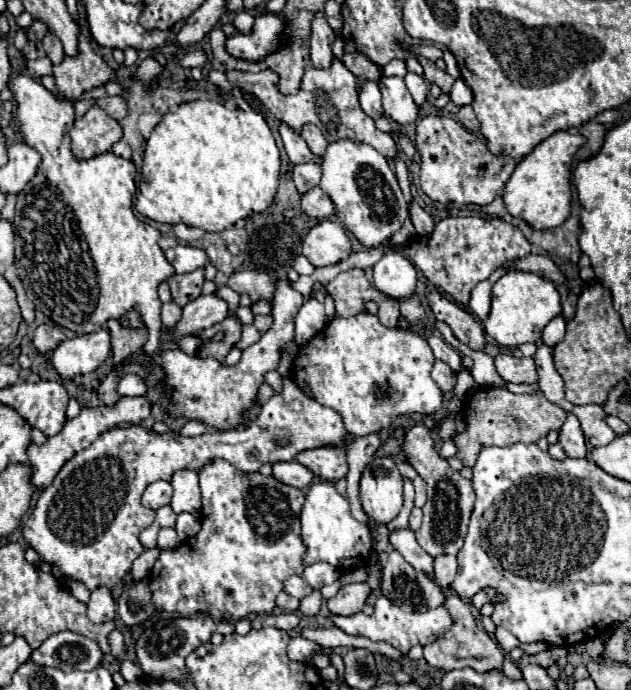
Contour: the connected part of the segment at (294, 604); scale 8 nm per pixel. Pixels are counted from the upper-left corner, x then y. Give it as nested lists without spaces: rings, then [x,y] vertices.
[[[281,591],[281,593],[277,595],[277,607],[279,607],[281,611],[289,611],[289,613],[293,613],[293,611],[299,609],[299,601],[297,601],[295,597],[287,595],[285,591]]]

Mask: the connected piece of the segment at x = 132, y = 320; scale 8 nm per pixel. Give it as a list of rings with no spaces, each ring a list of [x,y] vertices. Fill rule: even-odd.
[[[127,311],[121,319],[119,319],[121,327],[145,327],[145,321],[141,319],[139,311]]]

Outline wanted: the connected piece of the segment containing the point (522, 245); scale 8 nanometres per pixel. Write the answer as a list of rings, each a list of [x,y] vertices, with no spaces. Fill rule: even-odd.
[[[449,217],[449,219],[443,219],[435,225],[435,231],[433,235],[429,237],[421,237],[419,241],[411,239],[409,243],[405,243],[403,247],[403,255],[415,263],[415,267],[419,267],[423,271],[423,275],[435,285],[435,287],[441,287],[443,291],[447,291],[449,295],[453,295],[453,299],[461,305],[467,305],[469,301],[469,293],[471,289],[487,279],[499,263],[503,261],[509,261],[509,259],[517,259],[517,257],[525,257],[529,255],[529,241],[523,237],[523,233],[519,229],[515,229],[513,225],[505,223],[503,219],[483,219],[483,217]]]

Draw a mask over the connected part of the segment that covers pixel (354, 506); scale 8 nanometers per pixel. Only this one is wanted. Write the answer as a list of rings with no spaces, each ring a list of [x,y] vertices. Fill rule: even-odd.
[[[373,433],[367,437],[355,437],[353,435],[353,443],[349,443],[347,451],[347,465],[349,465],[349,473],[347,473],[347,499],[351,503],[351,511],[353,517],[359,519],[361,523],[367,523],[367,515],[361,509],[359,503],[359,477],[363,473],[363,469],[371,463],[375,451],[381,445],[381,435]]]

